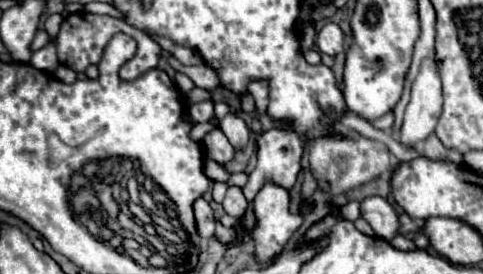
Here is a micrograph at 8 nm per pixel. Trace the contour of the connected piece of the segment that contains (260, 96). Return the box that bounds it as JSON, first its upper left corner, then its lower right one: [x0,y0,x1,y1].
[248,80,269,115]

